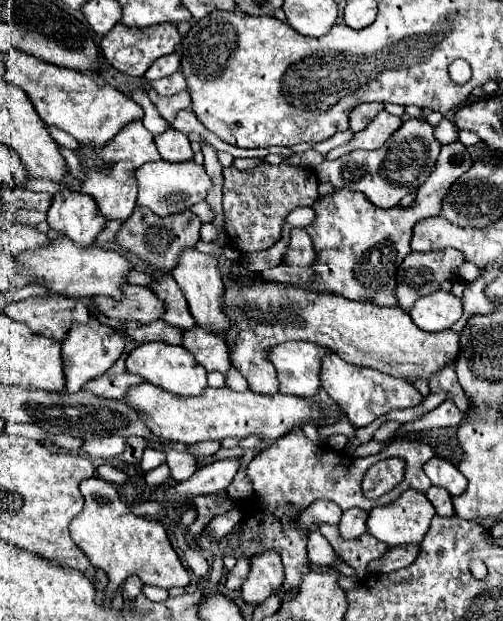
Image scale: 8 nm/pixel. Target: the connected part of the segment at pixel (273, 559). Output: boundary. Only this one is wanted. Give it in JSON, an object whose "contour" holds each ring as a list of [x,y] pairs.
{"contour":[[[263,553],[251,559],[251,571],[241,587],[241,597],[245,603],[261,605],[265,603],[277,587],[283,583],[281,557],[277,553]]]}

